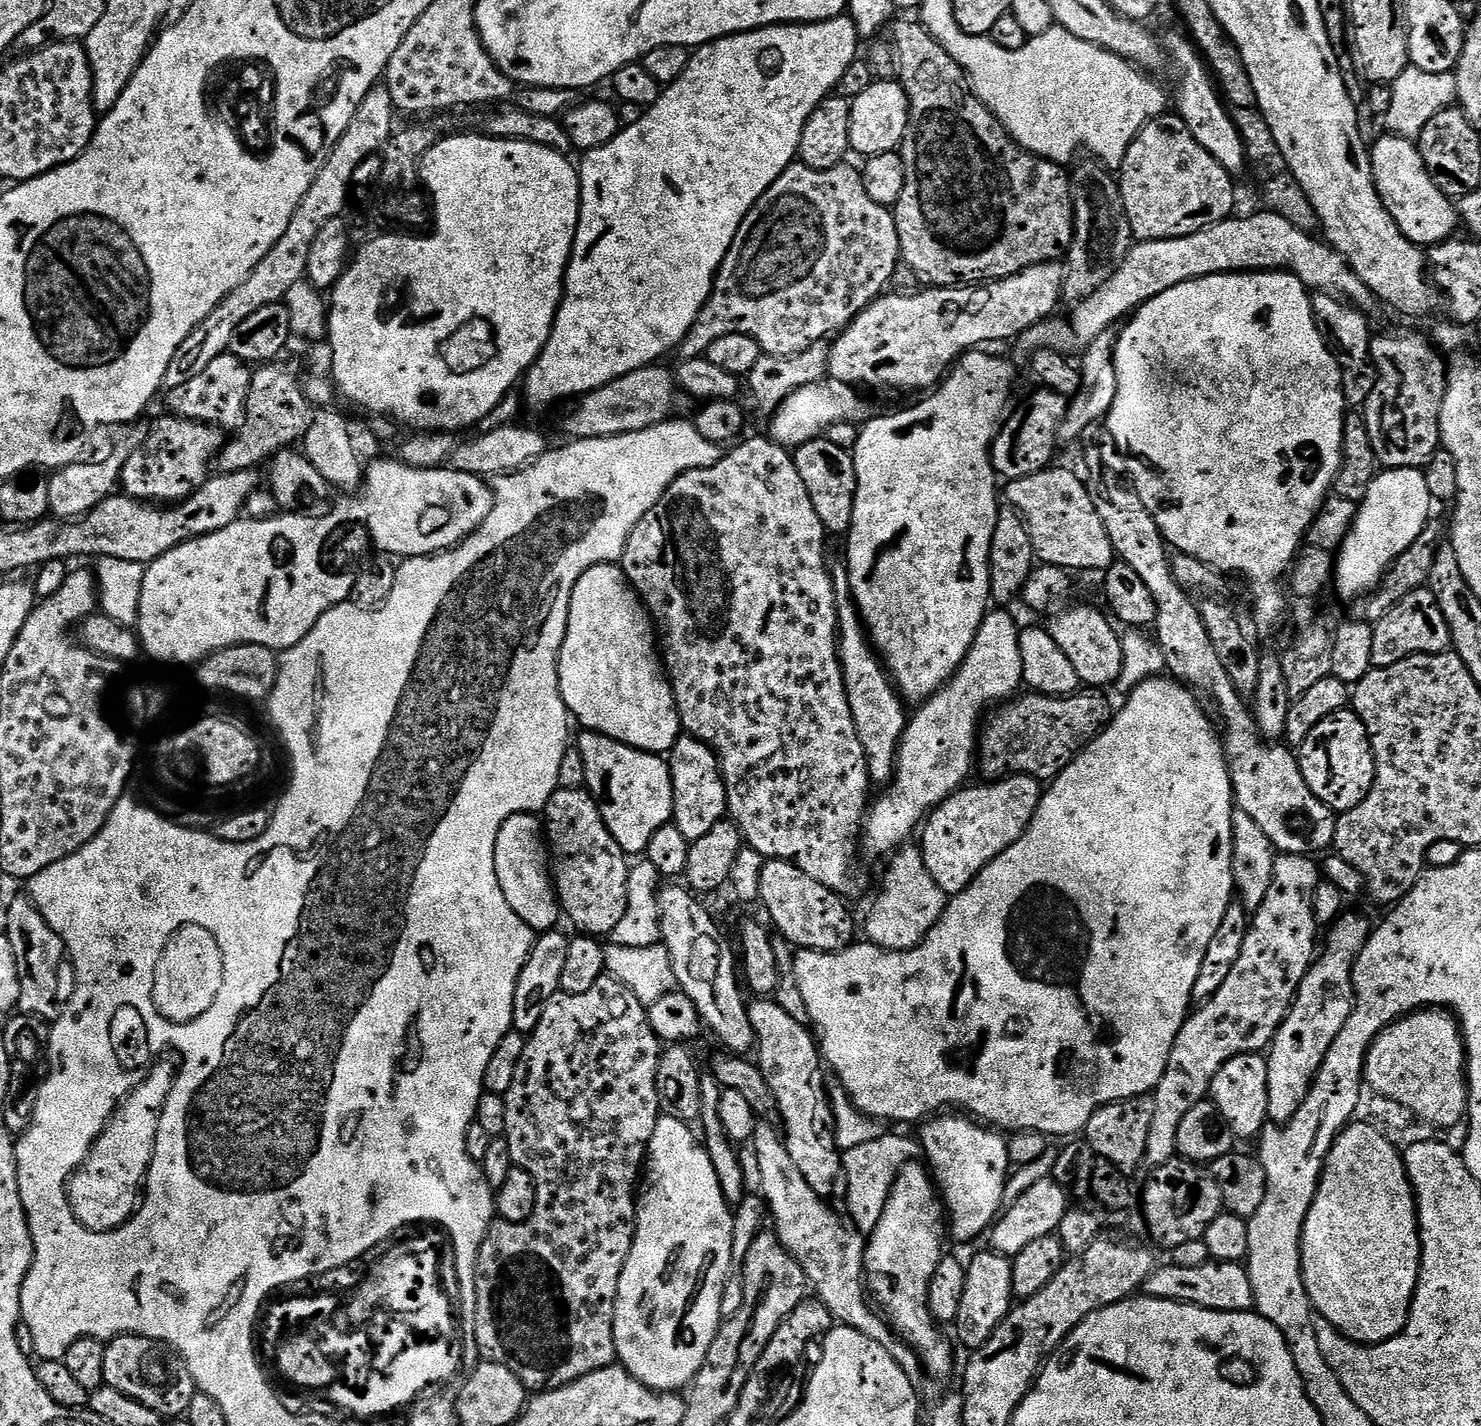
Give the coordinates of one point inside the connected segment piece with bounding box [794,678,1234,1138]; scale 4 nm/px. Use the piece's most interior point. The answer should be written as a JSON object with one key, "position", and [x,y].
{"position":[1072,957]}

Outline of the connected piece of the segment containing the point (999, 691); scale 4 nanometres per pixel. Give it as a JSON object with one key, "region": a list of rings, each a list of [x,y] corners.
{"region":[[[989,611],[956,675],[929,700],[923,701],[917,707],[920,709],[916,713],[914,711],[911,713],[904,728],[904,736],[900,740],[900,752],[896,755],[896,775],[892,777],[892,783],[887,785],[885,791],[888,793],[878,797],[877,800],[875,797],[868,809],[862,829],[863,851],[868,851],[872,856],[885,855],[884,857],[896,852],[901,845],[913,839],[912,831],[915,828],[917,831],[917,828],[923,825],[931,809],[969,783],[968,775],[974,772],[974,757],[978,752],[978,733],[982,727],[982,717],[993,706],[1013,699],[1024,684],[1020,653],[1021,629],[1016,628],[1008,612],[1011,611]]]}

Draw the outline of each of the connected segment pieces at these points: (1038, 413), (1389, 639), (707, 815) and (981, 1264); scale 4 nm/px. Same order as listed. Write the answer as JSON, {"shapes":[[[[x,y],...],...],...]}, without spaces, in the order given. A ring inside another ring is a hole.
{"shapes":[[[[1040,388],[1017,410],[1005,419],[996,433],[996,440],[992,444],[992,468],[997,477],[1005,481],[1018,478],[1030,478],[1030,474],[1038,474],[1049,467],[1056,456],[1060,427],[1068,413],[1069,397],[1051,392],[1049,388]]],[[[1425,586],[1406,594],[1402,602],[1398,602],[1381,620],[1375,621],[1372,628],[1372,667],[1385,668],[1394,666],[1394,662],[1402,662],[1418,654],[1438,654],[1452,648],[1450,626],[1446,622],[1446,614],[1442,614],[1442,606],[1438,606],[1438,598],[1434,598],[1431,588]]],[[[681,734],[667,761],[674,786],[672,820],[687,841],[702,838],[702,834],[709,832],[719,820],[725,819],[728,811],[724,776],[720,773],[720,757],[715,748],[711,748],[697,736]]],[[[991,1250],[978,1253],[966,1264],[966,1290],[962,1290],[962,1303],[958,1305],[958,1318],[954,1325],[955,1339],[960,1339],[968,1350],[980,1348],[1007,1318],[1013,1307],[1011,1259]]]]}

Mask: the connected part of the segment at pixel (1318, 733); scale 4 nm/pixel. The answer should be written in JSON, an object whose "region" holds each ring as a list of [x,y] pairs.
{"region":[[[1351,710],[1335,712],[1318,722],[1306,742],[1298,746],[1298,759],[1310,790],[1337,814],[1361,804],[1376,783],[1376,756],[1368,741],[1368,731]]]}

